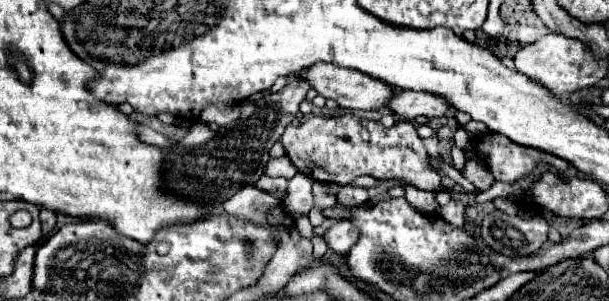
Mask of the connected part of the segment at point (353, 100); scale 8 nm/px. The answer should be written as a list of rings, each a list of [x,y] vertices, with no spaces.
[[[315,63],[315,67],[309,67],[307,71],[297,75],[299,79],[307,81],[311,89],[315,89],[321,97],[337,101],[339,107],[343,109],[353,109],[353,111],[367,111],[367,109],[381,109],[389,103],[393,97],[393,91],[389,85],[385,85],[379,79],[371,79],[363,75],[361,71],[351,71],[345,67],[335,67],[333,63]]]

